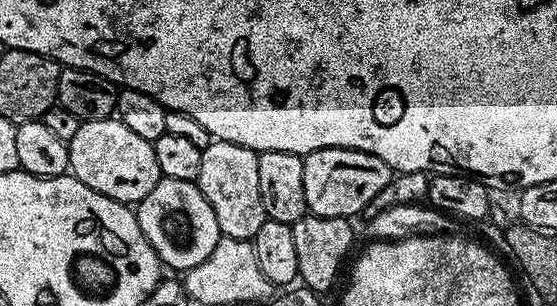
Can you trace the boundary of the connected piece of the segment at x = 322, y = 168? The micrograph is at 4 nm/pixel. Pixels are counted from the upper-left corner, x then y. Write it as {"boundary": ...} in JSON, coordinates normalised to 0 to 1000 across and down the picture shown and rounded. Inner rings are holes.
{"boundary":[[[567,487],[544,513],[544,637],[549,686],[566,709],[625,709],[639,712],[654,699],[659,663],[695,611],[695,598],[709,575],[707,556],[698,549],[688,520],[643,487]]]}

